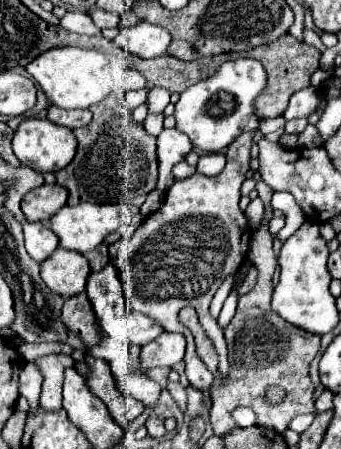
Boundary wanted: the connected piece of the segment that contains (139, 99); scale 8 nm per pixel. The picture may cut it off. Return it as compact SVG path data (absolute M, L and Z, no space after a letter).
M143 88L143 90L133 90L133 92L125 92L125 102L129 104L131 110L135 110L139 104L143 104L149 96L149 88Z

